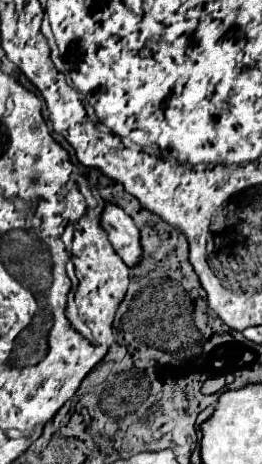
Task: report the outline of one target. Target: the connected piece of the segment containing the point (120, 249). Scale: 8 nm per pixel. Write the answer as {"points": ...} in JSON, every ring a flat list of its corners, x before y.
{"points":[[107,203,101,213,101,227,107,231,113,249,127,265,135,265,137,259,141,259,139,229,121,207]]}

